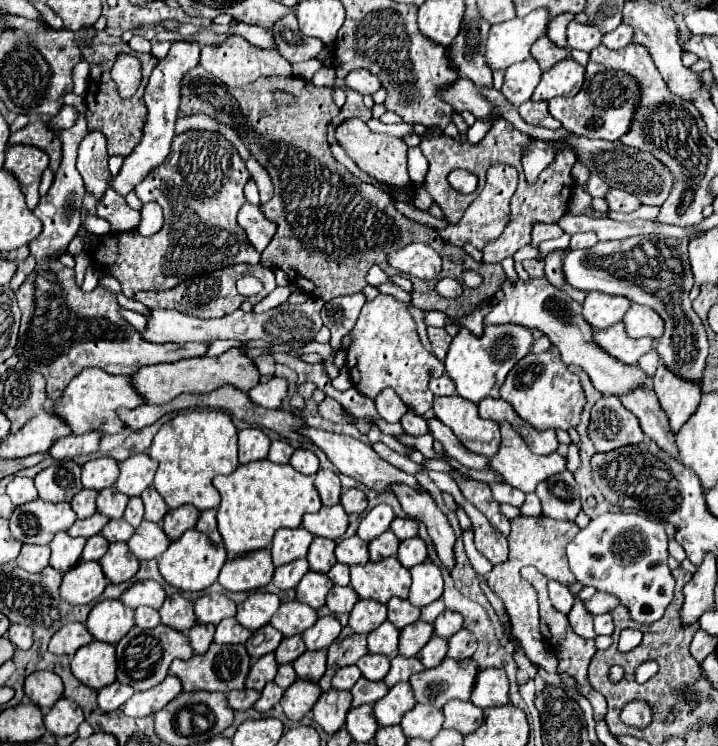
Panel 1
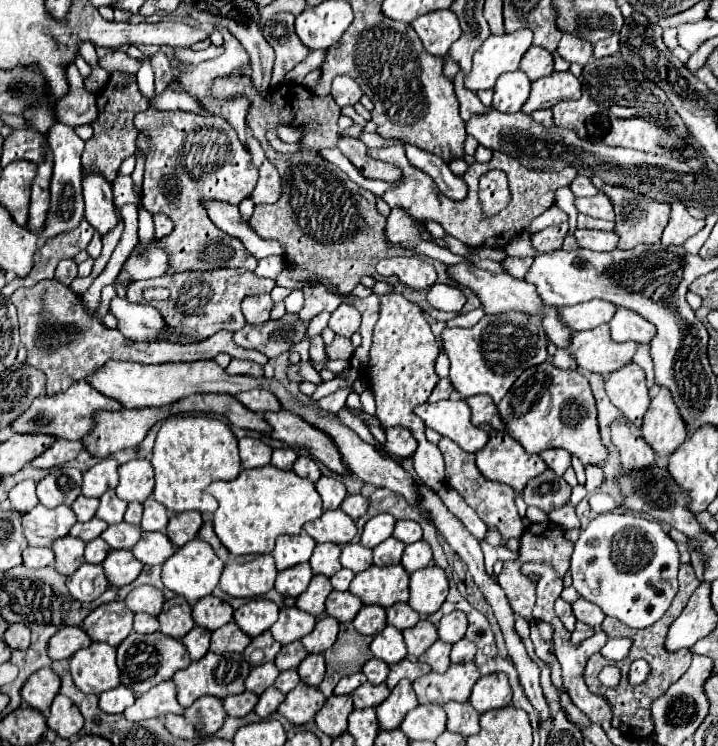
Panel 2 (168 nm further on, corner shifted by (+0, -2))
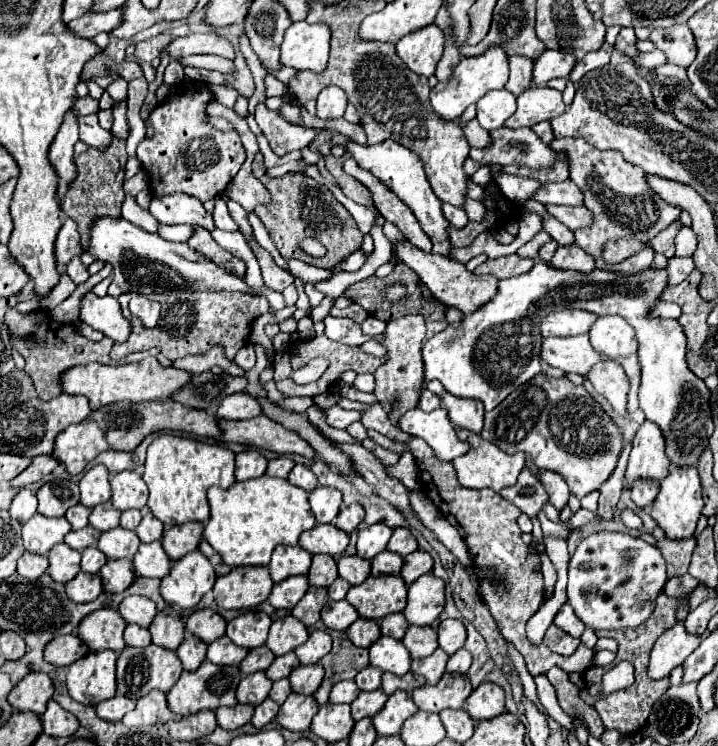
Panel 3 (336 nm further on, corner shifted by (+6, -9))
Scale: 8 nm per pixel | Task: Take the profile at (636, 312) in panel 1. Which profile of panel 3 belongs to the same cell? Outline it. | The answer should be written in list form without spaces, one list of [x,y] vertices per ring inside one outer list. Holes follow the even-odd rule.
[[[601,316],[589,328],[589,340],[601,356],[615,360],[637,352],[637,336],[621,316]]]

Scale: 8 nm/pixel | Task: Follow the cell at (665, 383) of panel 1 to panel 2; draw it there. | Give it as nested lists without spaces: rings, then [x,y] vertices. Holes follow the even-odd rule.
[[[661,389],[657,397],[651,399],[651,405],[643,419],[643,437],[645,441],[663,457],[673,453],[687,437],[687,427],[671,401],[671,393]]]

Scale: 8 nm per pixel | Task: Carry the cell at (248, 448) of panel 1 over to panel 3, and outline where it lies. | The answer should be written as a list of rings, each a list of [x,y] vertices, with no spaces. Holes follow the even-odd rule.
[[[247,450],[247,452],[237,454],[235,478],[239,482],[251,480],[251,478],[259,478],[259,476],[265,474],[265,468],[267,468],[267,458],[257,450]]]

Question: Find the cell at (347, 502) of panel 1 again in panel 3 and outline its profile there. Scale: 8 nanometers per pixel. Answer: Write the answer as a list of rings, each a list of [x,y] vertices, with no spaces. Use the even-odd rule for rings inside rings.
[[[349,504],[349,506],[343,506],[339,516],[333,520],[333,524],[341,530],[345,530],[347,534],[351,534],[353,530],[357,530],[361,526],[365,518],[365,510],[361,508],[361,504]]]

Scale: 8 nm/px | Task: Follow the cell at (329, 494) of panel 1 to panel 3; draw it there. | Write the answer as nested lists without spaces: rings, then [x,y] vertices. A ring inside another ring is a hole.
[[[319,486],[309,494],[309,504],[317,524],[329,524],[341,510],[341,492],[335,488]]]

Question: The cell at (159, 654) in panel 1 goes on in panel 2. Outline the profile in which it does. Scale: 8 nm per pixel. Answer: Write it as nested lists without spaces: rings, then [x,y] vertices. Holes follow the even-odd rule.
[[[135,631],[129,633],[129,637],[117,647],[117,661],[119,661],[119,671],[121,671],[121,683],[133,689],[137,695],[149,691],[161,681],[171,679],[175,671],[185,669],[191,663],[185,645],[179,639],[173,639],[159,631],[151,635],[139,635]]]

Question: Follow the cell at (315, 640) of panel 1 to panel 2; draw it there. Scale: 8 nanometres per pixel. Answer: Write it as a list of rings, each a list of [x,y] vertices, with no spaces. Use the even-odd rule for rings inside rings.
[[[327,615],[317,621],[315,629],[309,635],[305,635],[301,639],[301,643],[305,645],[305,649],[309,653],[323,653],[327,647],[331,647],[335,643],[337,631],[339,631],[339,621],[335,621],[335,617]]]

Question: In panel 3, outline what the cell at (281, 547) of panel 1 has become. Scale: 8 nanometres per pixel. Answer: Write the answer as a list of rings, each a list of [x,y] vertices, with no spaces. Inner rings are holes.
[[[277,546],[269,562],[269,574],[273,582],[281,582],[295,574],[307,574],[311,564],[311,554],[301,546]]]

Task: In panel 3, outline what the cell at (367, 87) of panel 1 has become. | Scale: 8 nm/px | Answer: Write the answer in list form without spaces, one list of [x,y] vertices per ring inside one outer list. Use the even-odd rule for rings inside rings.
[[[327,86],[317,98],[317,116],[319,118],[341,118],[347,106],[347,96],[337,86]]]

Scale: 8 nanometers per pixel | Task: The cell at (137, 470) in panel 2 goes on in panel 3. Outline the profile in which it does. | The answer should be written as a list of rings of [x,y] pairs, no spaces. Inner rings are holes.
[[[119,472],[113,474],[111,478],[111,488],[113,488],[113,508],[117,510],[131,510],[131,508],[145,508],[147,504],[147,484],[143,482],[141,474],[137,472]]]

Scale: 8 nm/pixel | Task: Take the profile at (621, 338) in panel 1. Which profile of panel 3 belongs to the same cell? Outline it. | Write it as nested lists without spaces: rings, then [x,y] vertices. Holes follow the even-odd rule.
[[[571,336],[571,338],[545,338],[541,346],[541,362],[565,372],[577,372],[585,376],[597,360],[603,356],[593,350],[589,336]]]

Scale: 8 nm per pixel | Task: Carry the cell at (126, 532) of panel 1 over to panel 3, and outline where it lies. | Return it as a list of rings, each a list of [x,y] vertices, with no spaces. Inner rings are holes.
[[[121,526],[107,530],[101,534],[97,548],[111,560],[121,560],[121,558],[133,558],[141,540],[133,530],[125,530]]]

